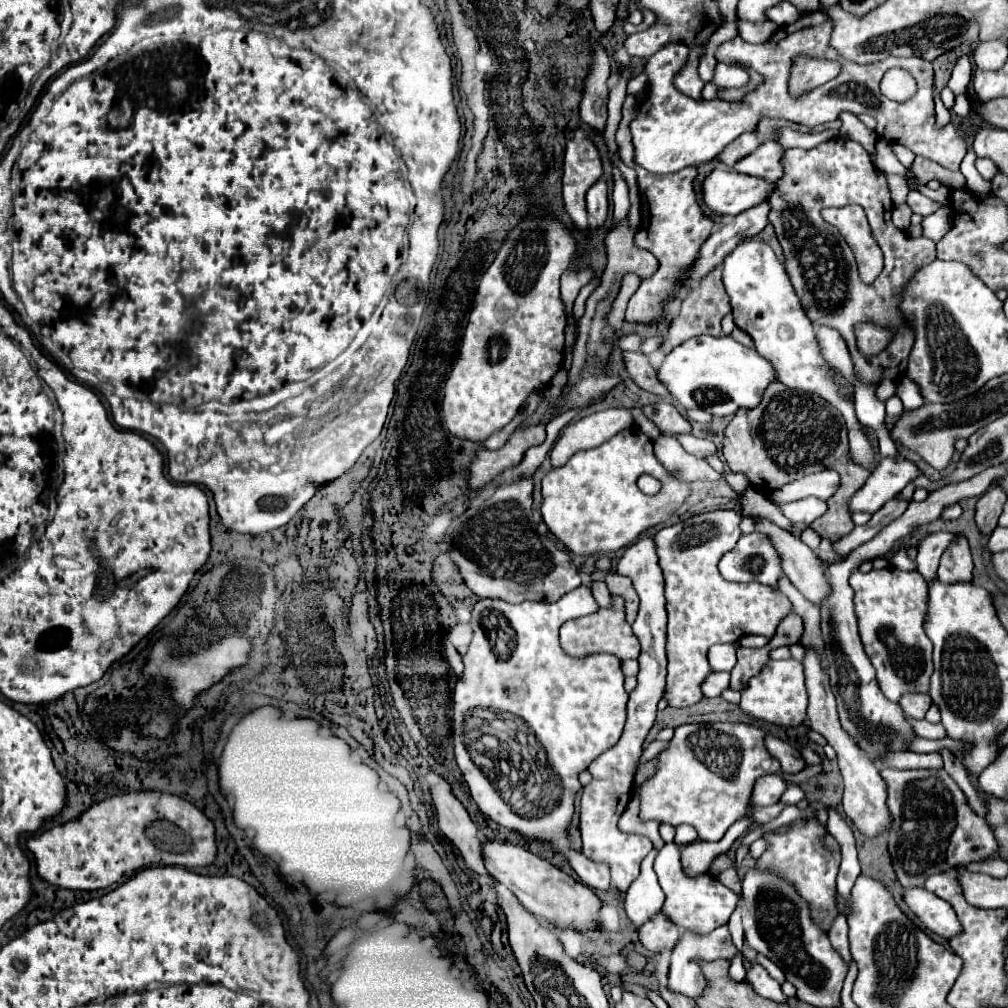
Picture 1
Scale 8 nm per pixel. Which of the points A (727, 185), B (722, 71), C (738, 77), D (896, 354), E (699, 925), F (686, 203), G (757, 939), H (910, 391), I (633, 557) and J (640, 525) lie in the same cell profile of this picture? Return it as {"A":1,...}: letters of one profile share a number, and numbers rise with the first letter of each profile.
{"A":1,"B":2,"C":2,"D":3,"E":4,"F":5,"G":6,"H":7,"I":8,"J":9}

